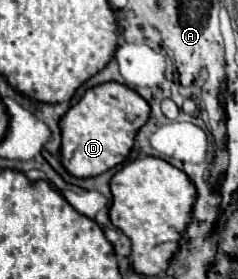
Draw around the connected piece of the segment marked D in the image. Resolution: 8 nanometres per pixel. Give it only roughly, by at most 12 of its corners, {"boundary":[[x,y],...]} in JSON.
{"boundary":[[129,86],[89,88],[59,120],[63,168],[121,164],[149,104]]}

